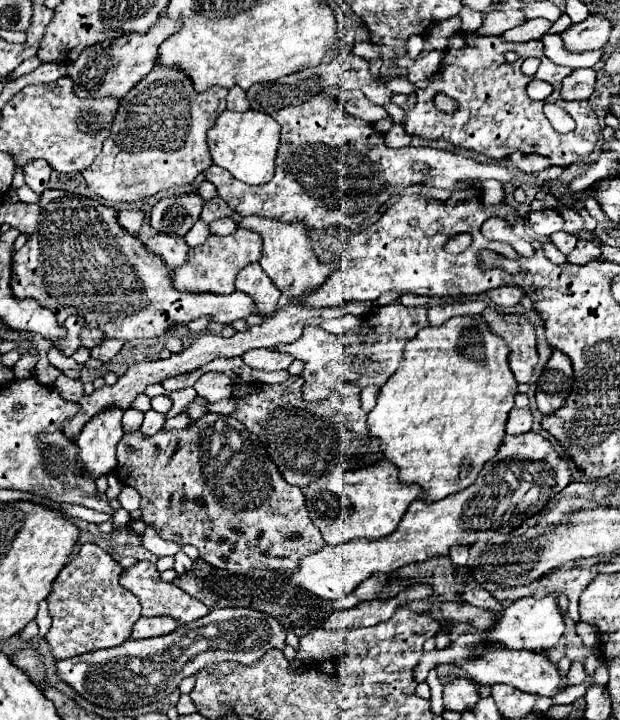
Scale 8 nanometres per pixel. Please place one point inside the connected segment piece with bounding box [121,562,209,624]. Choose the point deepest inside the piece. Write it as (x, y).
(158, 598)

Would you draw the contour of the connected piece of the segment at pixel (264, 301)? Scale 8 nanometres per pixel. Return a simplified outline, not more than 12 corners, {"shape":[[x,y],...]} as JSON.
{"shape":[[259,264],[237,274],[235,288],[259,316],[273,314],[281,292]]}

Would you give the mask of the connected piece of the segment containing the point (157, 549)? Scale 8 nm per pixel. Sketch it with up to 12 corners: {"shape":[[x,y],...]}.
{"shape":[[151,526],[143,534],[143,548],[155,556],[175,556],[181,546],[165,542]]}

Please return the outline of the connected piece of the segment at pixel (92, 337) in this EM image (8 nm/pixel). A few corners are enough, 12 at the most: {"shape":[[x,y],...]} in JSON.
{"shape":[[87,328],[81,332],[81,342],[85,348],[103,342],[97,328]]}

